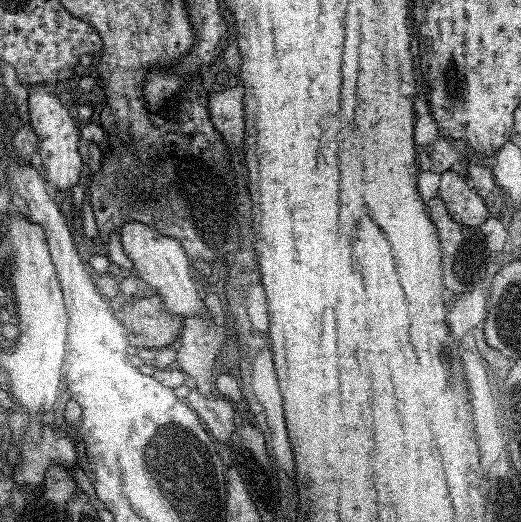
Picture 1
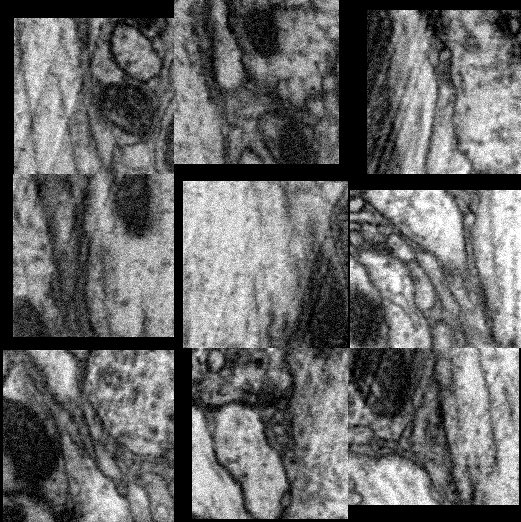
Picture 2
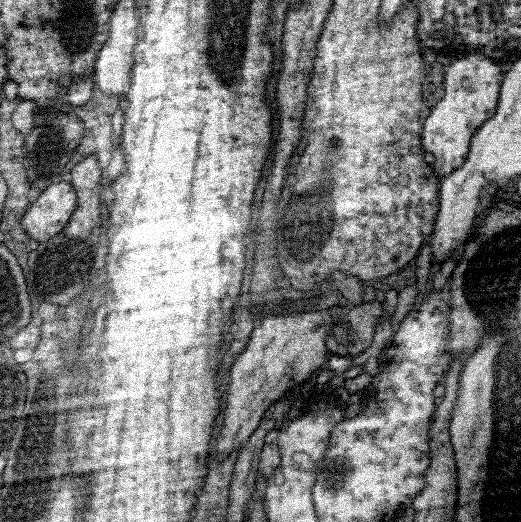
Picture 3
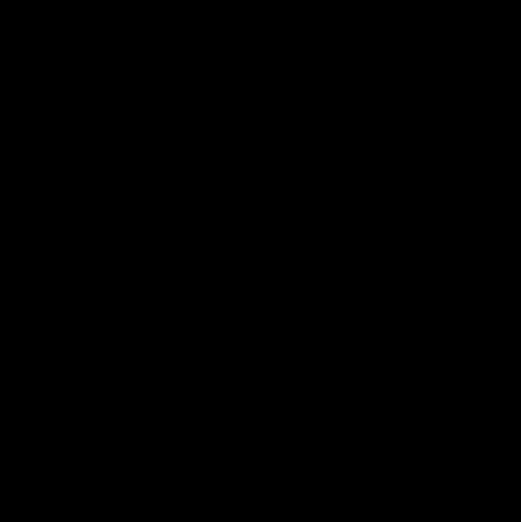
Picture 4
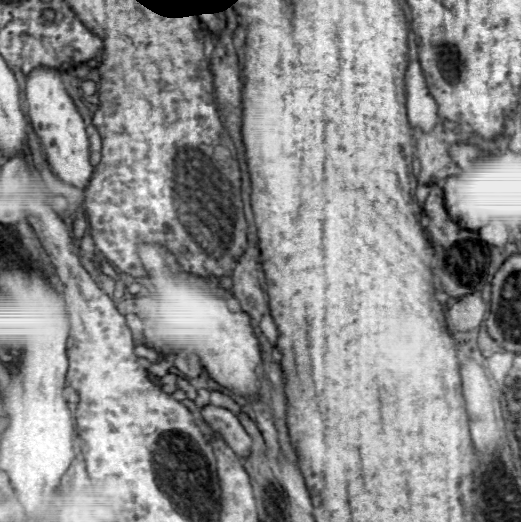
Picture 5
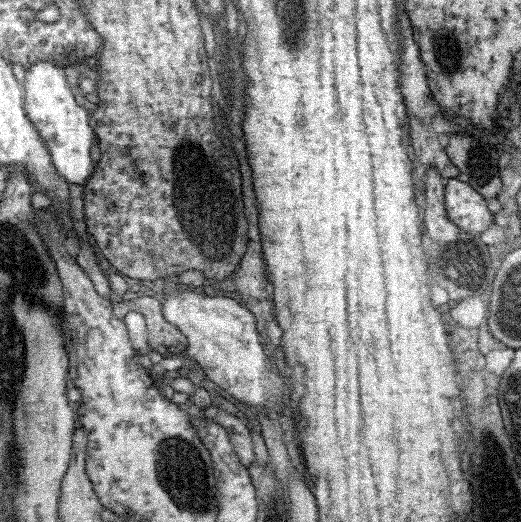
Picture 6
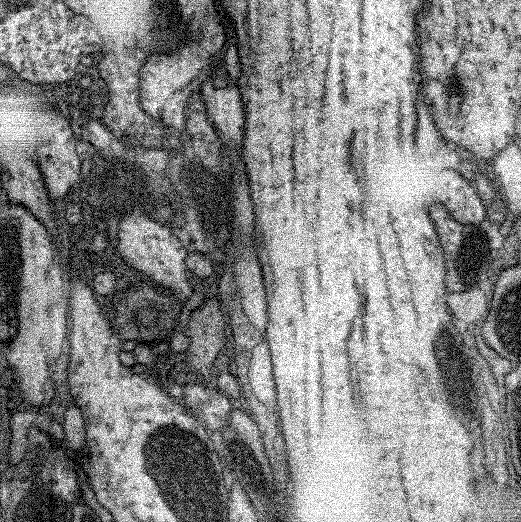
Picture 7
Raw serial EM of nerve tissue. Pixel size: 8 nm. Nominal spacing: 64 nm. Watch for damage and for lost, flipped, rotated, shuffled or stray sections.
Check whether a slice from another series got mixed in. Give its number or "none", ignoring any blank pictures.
none

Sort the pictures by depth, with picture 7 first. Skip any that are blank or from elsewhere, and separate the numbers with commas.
7, 1, 5, 6, 2, 3

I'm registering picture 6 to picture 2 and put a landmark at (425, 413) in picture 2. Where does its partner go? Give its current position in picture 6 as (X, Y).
(254, 257)

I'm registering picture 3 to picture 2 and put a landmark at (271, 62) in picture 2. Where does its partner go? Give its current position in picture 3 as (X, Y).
(66, 73)

